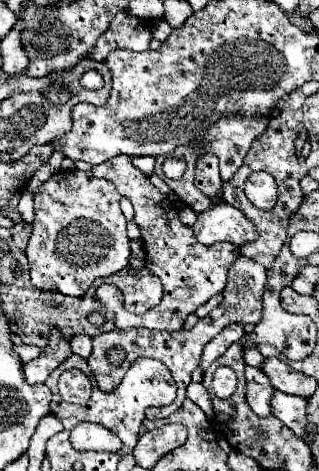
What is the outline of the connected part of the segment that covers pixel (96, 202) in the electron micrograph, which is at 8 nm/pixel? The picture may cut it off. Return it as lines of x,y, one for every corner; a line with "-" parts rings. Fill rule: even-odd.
58,171
34,193
34,221
32,235
26,247
26,257
30,261
32,285
38,289
52,289
64,295
84,295
88,287
98,277
108,277
128,265
130,259
130,239
126,235
126,219
120,209
122,195
118,189
106,181
96,179
90,171

